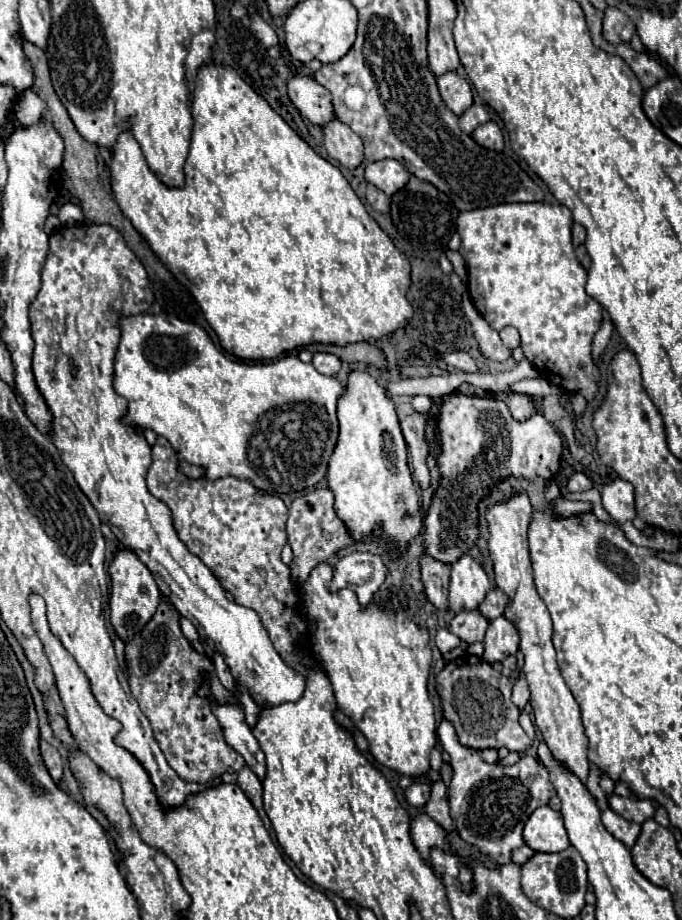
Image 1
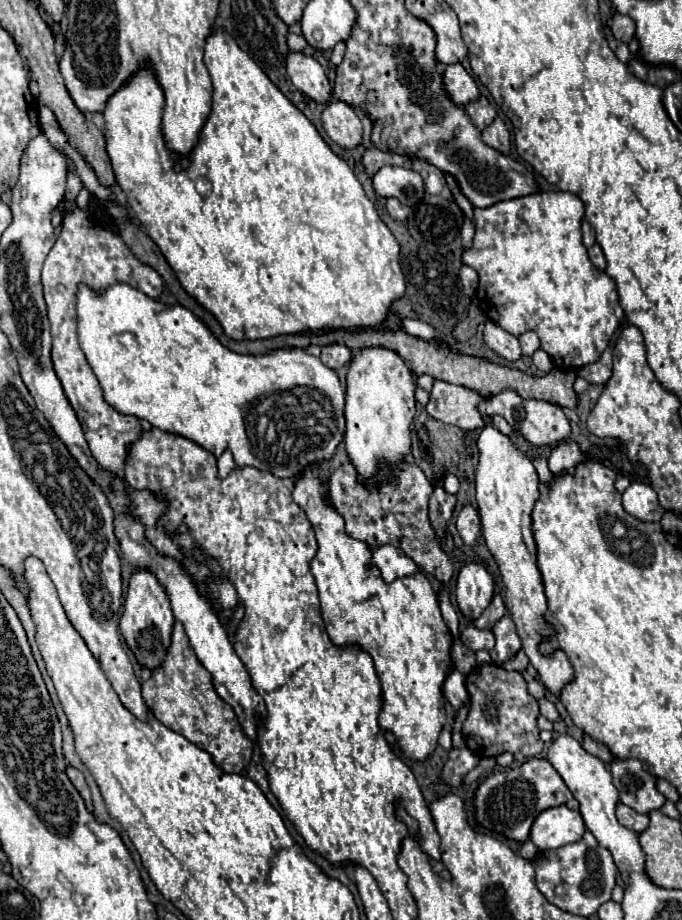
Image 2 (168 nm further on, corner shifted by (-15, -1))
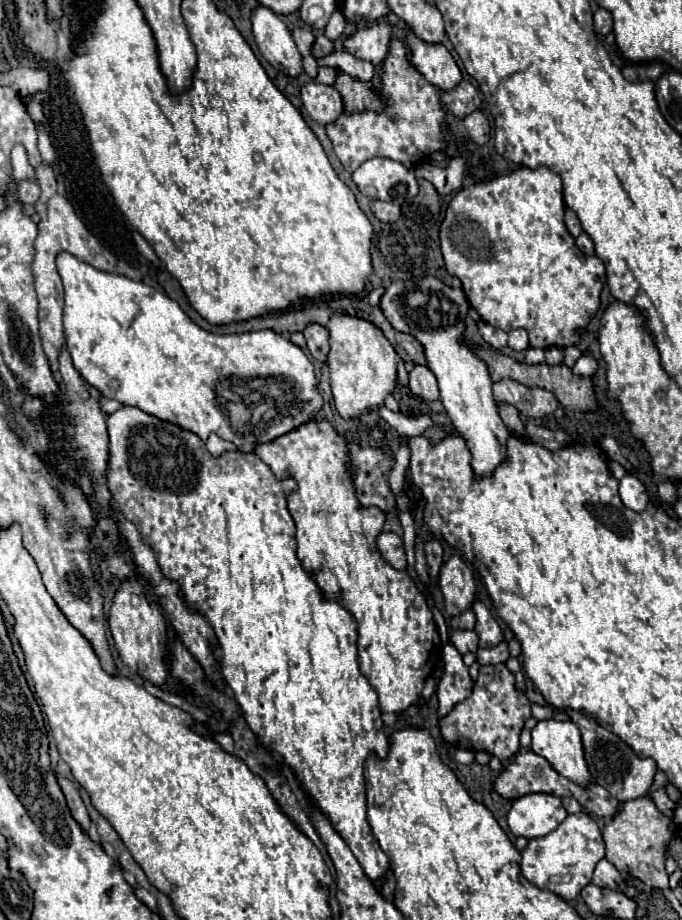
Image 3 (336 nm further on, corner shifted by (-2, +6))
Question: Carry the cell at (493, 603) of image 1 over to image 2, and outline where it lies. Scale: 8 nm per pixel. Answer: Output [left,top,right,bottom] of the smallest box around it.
[472,594,508,630]

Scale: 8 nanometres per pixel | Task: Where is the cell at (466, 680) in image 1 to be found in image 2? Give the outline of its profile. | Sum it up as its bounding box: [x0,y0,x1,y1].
[462,664,544,762]

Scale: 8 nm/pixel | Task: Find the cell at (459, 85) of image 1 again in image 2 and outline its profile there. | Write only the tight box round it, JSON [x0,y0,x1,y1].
[442,64,480,106]

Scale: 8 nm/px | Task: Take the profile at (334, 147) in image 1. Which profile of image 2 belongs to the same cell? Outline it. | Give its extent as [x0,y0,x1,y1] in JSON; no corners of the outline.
[320,100,362,148]

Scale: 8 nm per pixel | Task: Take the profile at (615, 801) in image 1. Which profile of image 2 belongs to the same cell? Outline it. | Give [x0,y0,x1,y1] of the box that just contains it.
[610,758,666,814]

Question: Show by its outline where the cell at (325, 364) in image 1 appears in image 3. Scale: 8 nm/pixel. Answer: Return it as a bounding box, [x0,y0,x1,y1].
[303,325,329,361]

